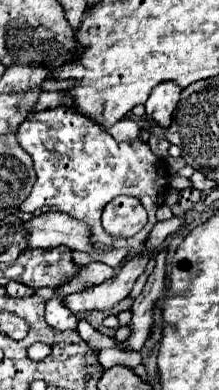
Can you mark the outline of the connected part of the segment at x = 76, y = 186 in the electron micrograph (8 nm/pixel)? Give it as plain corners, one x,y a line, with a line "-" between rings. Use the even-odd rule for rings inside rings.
67,106
31,114
19,126
17,136
23,150
31,154
37,174
37,182
27,200
23,200
23,204
19,206
19,210
59,210
69,214
71,218
87,222
93,228
93,242
99,254
117,248
129,248
137,252
141,250
141,246
145,246
145,238
155,224
155,212
163,204
165,190
169,186
167,164
151,152
149,144
141,140
115,142
111,134
103,132
103,128
99,128
95,122
-
119,194
139,198
149,214
149,222
145,224
145,228
131,238
109,236
101,226
103,208

